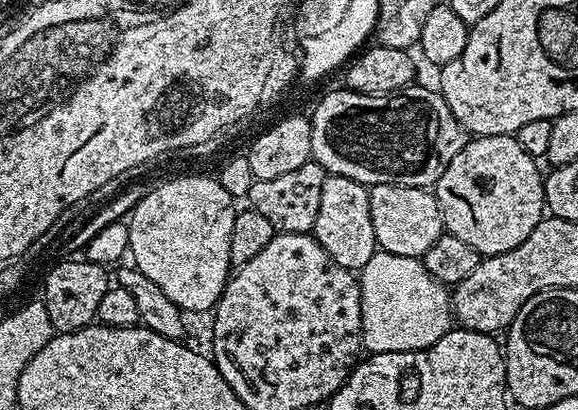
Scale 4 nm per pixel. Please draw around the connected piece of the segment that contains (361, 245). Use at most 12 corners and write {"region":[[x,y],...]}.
{"region":[[329,175],[313,236],[341,267],[377,252],[369,188]]}

